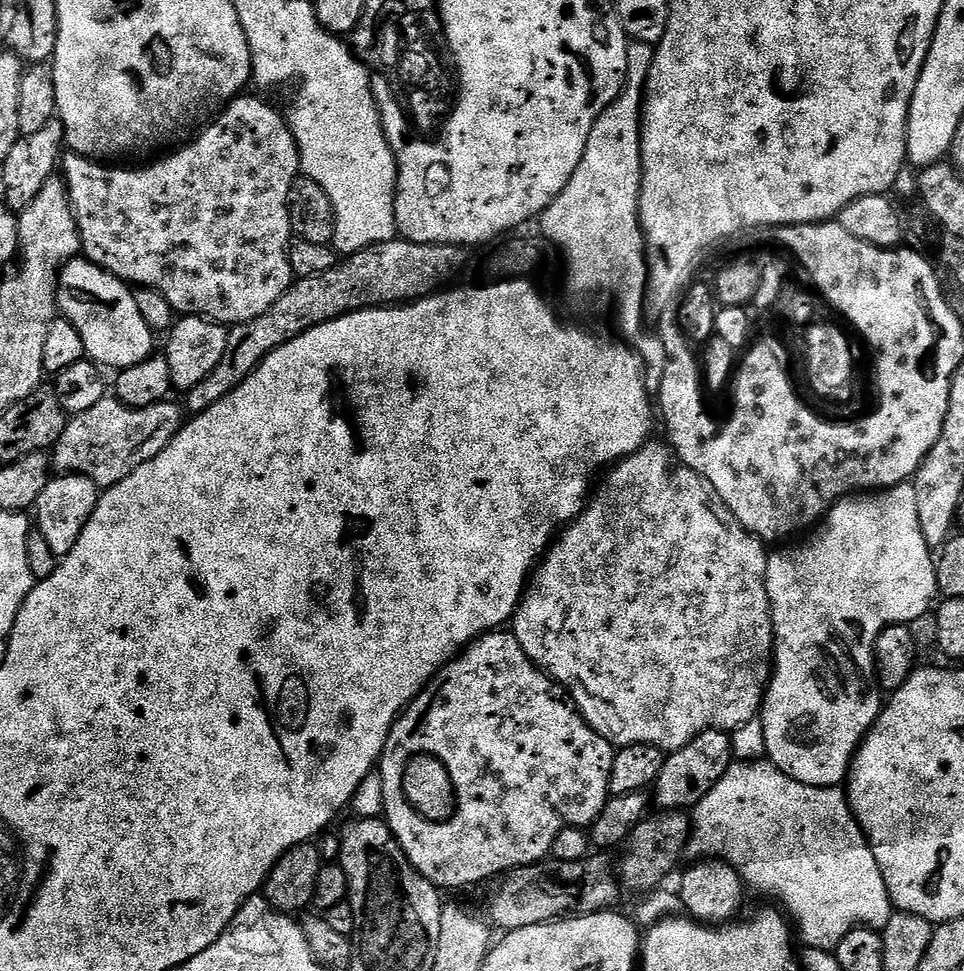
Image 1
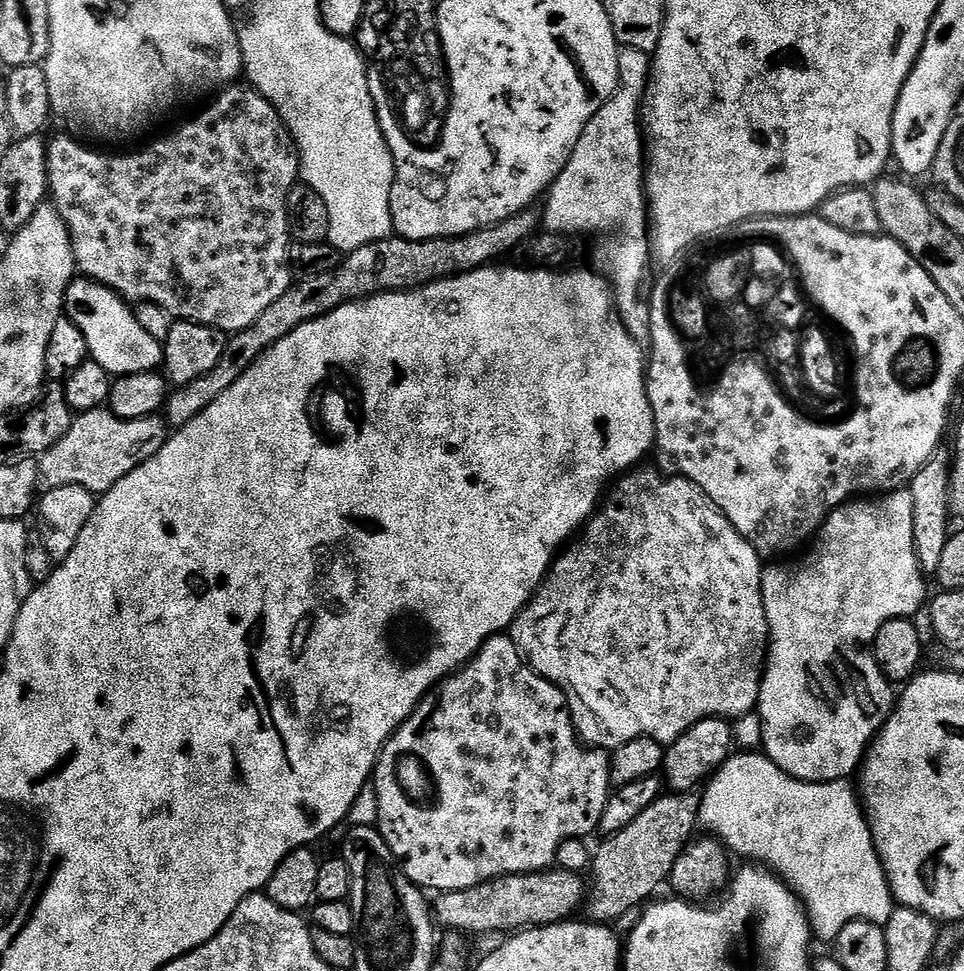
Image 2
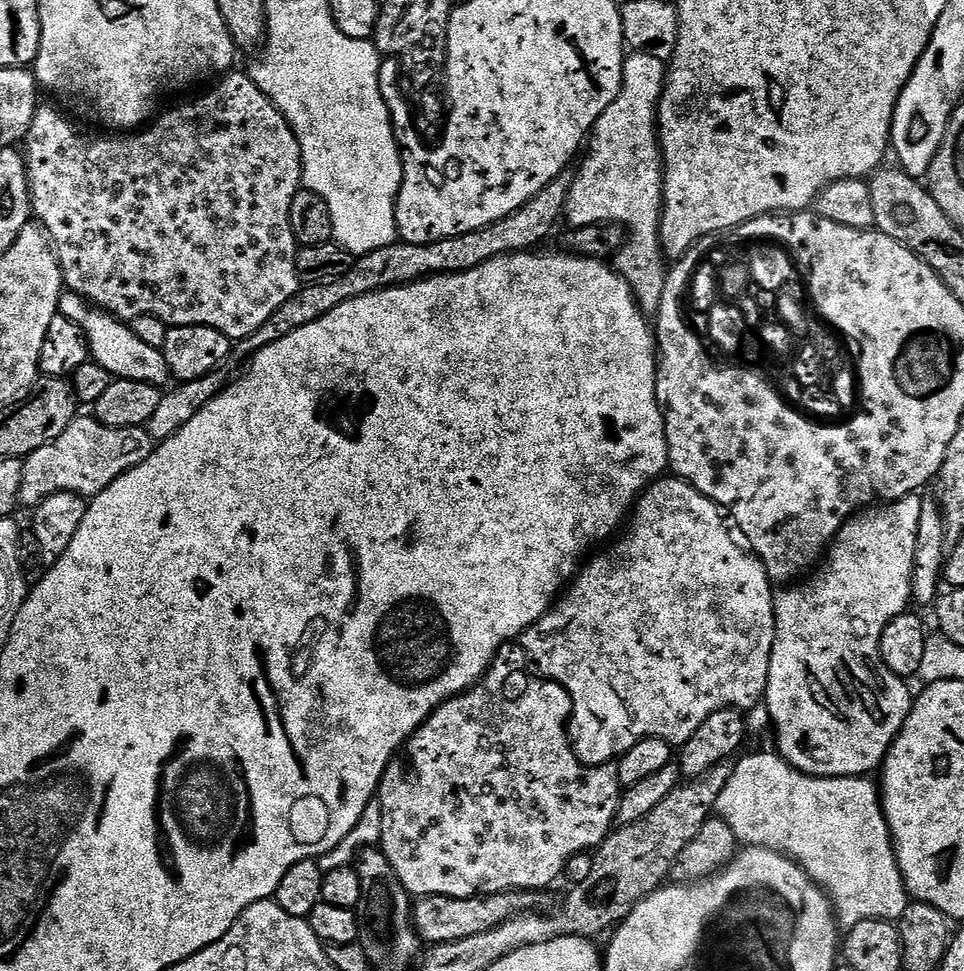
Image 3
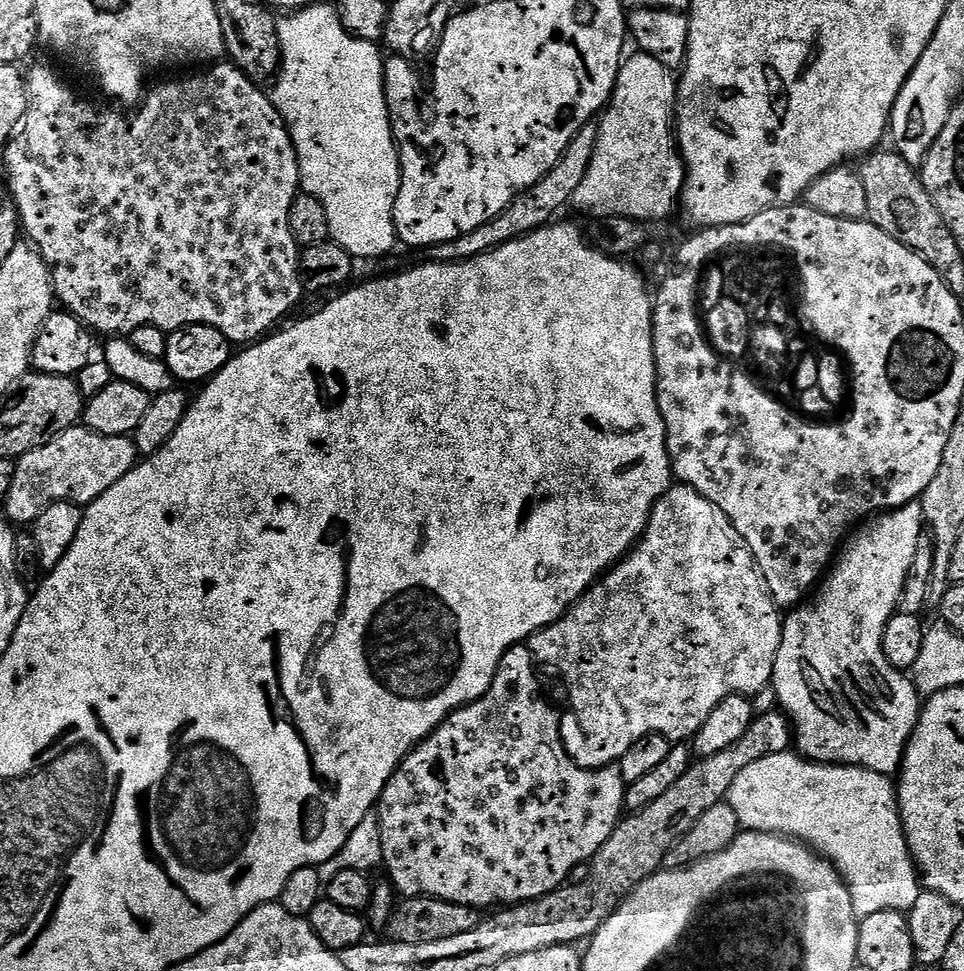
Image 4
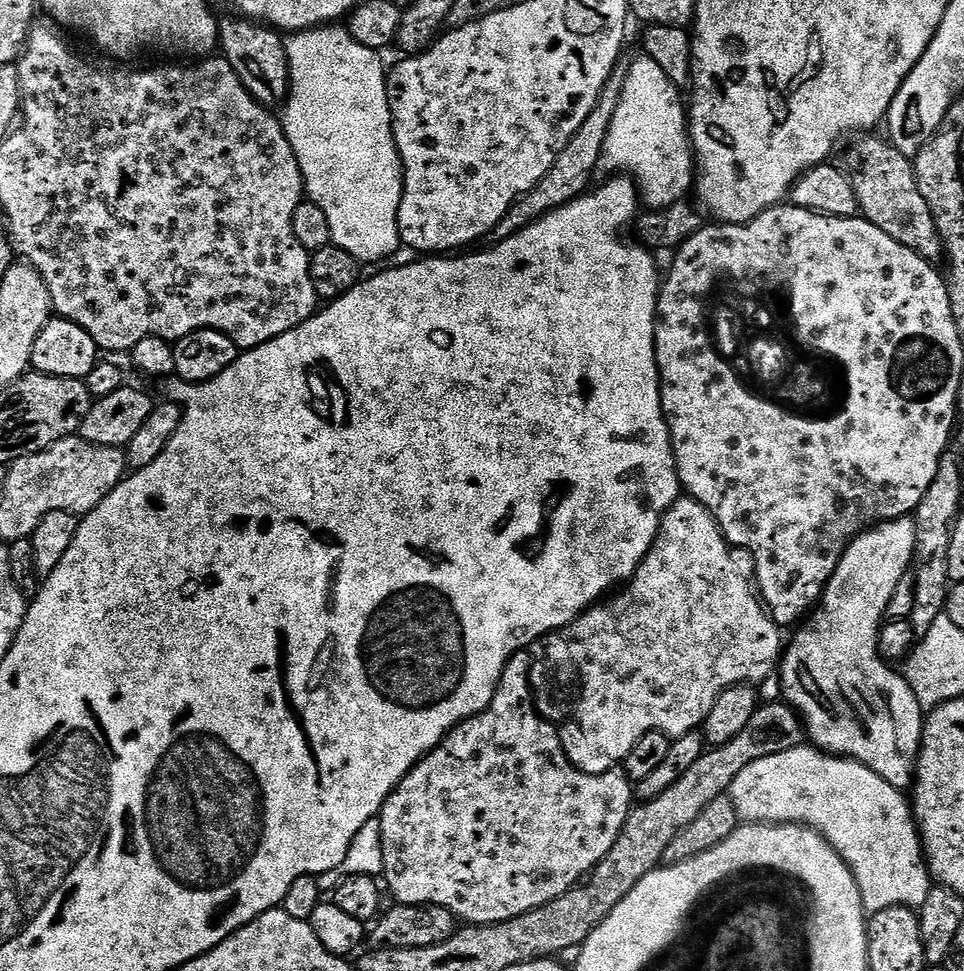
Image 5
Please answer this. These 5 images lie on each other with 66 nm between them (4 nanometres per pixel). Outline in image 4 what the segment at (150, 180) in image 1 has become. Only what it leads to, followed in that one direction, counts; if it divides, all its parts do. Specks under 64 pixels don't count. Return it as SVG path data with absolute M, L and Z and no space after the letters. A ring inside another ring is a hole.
M216 62L207 70L200 70L197 76L192 76L189 80L172 80L169 84L160 84L156 89L149 91L145 95L142 103L129 116L123 116L115 107L104 108L100 112L100 108L92 100L83 100L66 81L60 80L60 76L48 64L36 64L32 69L26 72L28 86L28 112L24 116L23 123L20 124L18 131L8 141L4 152L4 168L8 171L8 188L7 191L14 198L14 202L20 211L20 226L23 235L27 237L33 248L39 252L40 256L48 264L48 269L52 271L52 290L57 301L60 300L65 309L77 316L85 326L93 333L105 332L108 338L128 338L134 330L138 330L140 326L150 326L162 329L165 334L176 332L180 328L185 328L191 324L205 324L206 326L214 326L214 330L222 330L222 334L226 334L226 338L234 346L251 346L257 340L269 335L281 323L287 312L292 312L296 308L296 303L306 295L306 289L302 279L300 270L300 253L302 251L297 244L294 234L290 230L290 206L294 206L298 193L301 191L300 186L300 167L298 166L298 154L296 147L292 141L292 135L288 133L286 122L282 118L282 114L278 114L278 110L272 104L272 97L261 85L253 82L246 74L242 74L242 70L238 70L236 65L231 62Z

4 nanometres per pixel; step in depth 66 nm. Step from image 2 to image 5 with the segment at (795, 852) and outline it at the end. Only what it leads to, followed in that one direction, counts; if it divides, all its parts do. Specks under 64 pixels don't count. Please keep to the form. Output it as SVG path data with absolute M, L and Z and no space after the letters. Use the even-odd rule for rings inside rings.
M815 746L770 754L770 758L750 762L750 766L734 778L730 795L741 821L750 824L798 824L819 832L854 874L865 913L886 910L890 906L919 910L922 902L926 902L926 894L930 894L934 887L922 855L920 830L916 827L909 797L901 789L890 786L886 778L878 778L874 770L857 760L821 752Z

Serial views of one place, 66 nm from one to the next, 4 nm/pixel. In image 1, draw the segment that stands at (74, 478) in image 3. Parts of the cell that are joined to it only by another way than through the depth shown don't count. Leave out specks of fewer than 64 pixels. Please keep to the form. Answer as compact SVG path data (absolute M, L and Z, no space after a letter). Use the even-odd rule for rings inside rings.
M106 398L82 414L69 419L62 438L51 449L53 469L60 474L85 476L102 490L112 488L122 478L134 474L142 462L157 459L168 443L180 433L186 416L173 402L145 408L131 408L115 398Z

